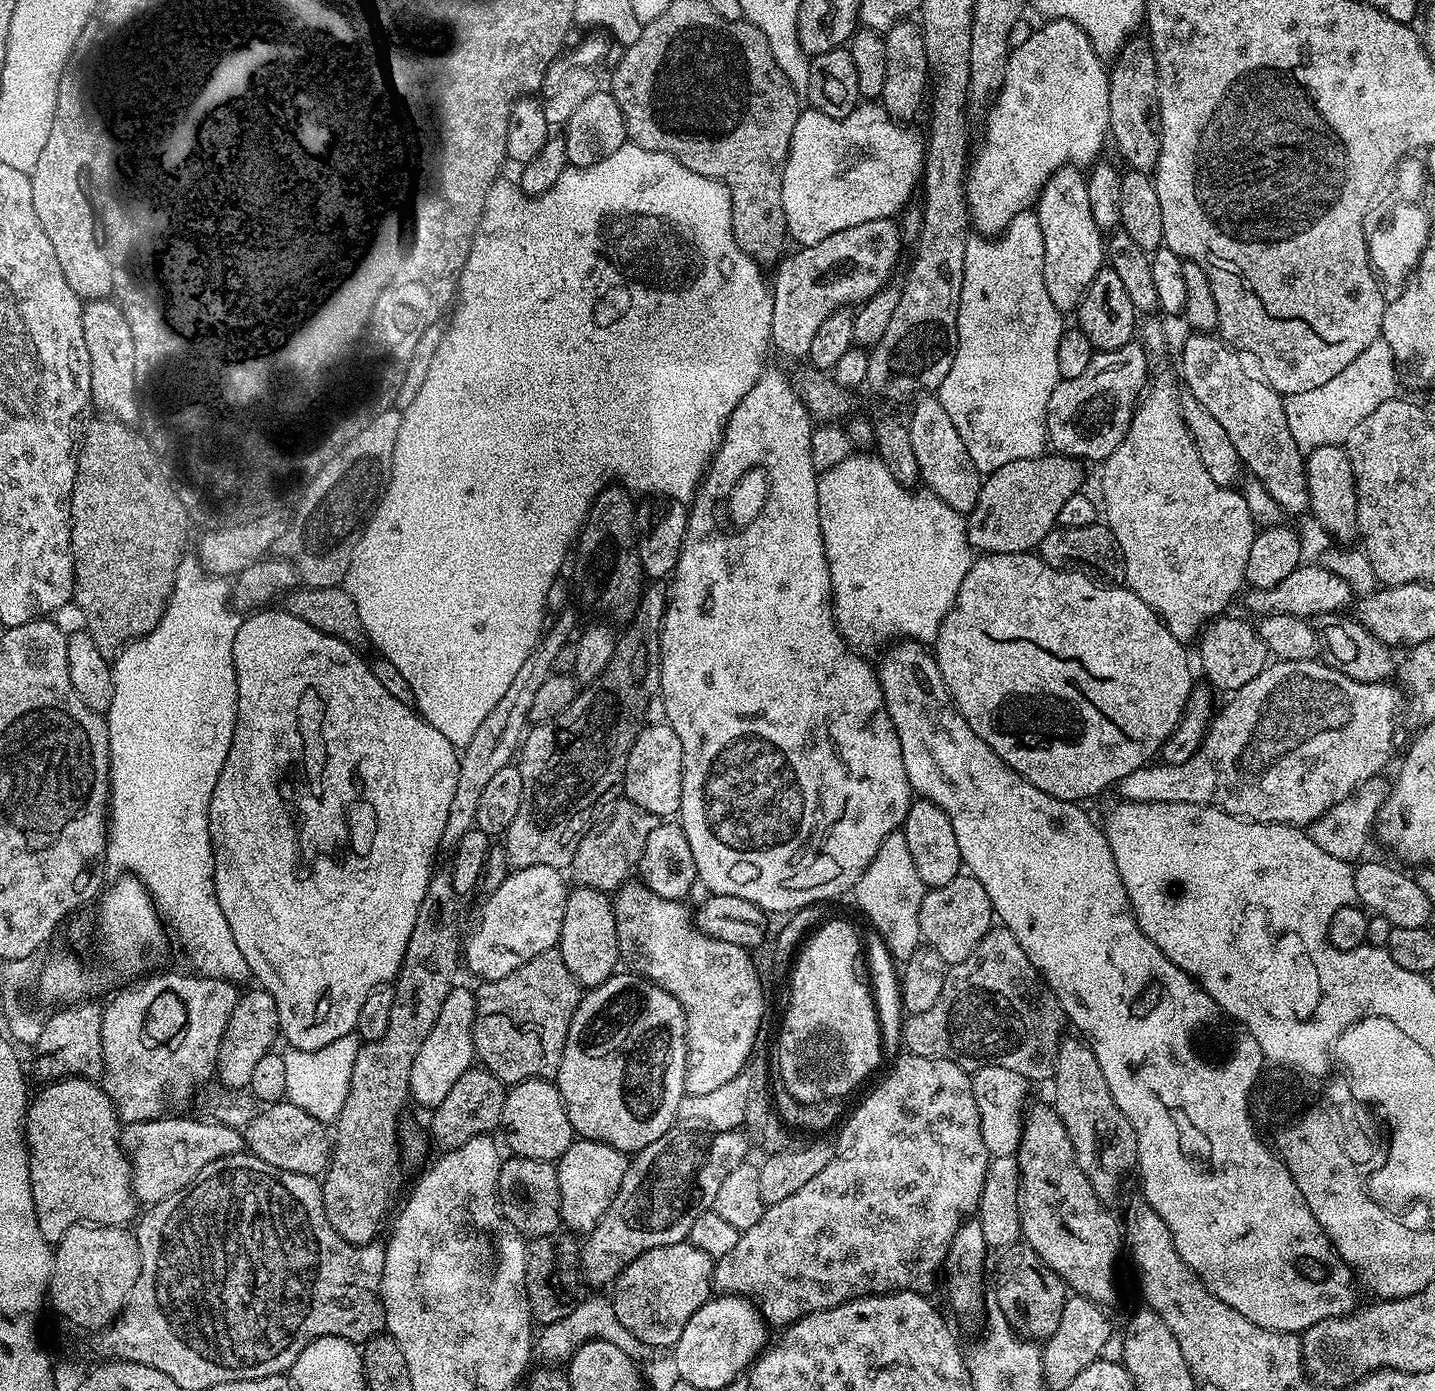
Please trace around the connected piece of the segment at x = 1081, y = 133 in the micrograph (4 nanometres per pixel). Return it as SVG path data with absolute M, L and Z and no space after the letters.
M1049 19L1022 46L1009 51L995 96L984 120L984 148L973 156L971 153L964 182L964 201L968 203L971 227L989 238L1000 235L1018 213L1031 209L1046 181L1060 168L1097 163L1096 155L1103 150L1104 140L1106 144L1110 122L1105 61L1097 55L1084 31L1069 20Z

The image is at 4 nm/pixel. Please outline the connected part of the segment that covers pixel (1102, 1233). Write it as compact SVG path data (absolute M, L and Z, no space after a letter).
M1051 1103L1036 1104L1024 1113L1024 1132L1015 1157L1020 1164L1020 1235L1042 1262L1061 1277L1073 1293L1109 1306L1116 1300L1116 1259L1122 1252L1122 1224L1112 1217L1109 1205L1090 1186L1074 1158L1074 1146L1062 1126L1062 1118Z

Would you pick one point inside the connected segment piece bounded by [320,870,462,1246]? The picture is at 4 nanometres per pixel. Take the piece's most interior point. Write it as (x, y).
(356, 1185)

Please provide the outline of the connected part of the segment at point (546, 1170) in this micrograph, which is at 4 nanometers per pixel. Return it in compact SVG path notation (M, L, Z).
M509 1155L501 1163L496 1194L505 1220L525 1238L552 1236L561 1227L560 1191L556 1164L551 1160L535 1160Z

